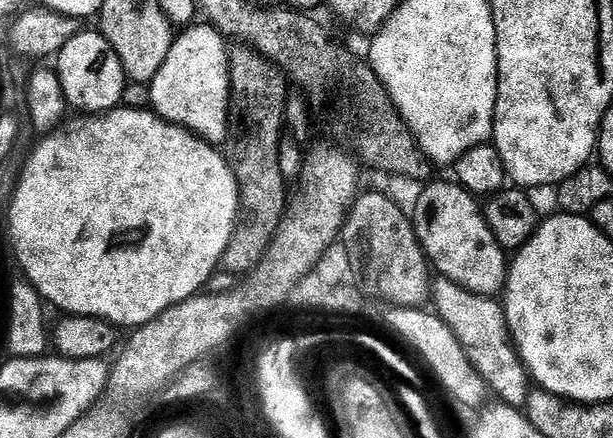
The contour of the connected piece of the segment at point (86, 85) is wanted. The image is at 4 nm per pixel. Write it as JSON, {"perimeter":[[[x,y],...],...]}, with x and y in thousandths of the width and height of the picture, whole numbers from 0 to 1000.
{"perimeter":[[[140,68],[108,98],[93,128],[93,162],[106,224],[117,249],[142,247],[144,258],[179,256],[202,235],[210,176],[186,105],[168,84],[166,71]]]}

